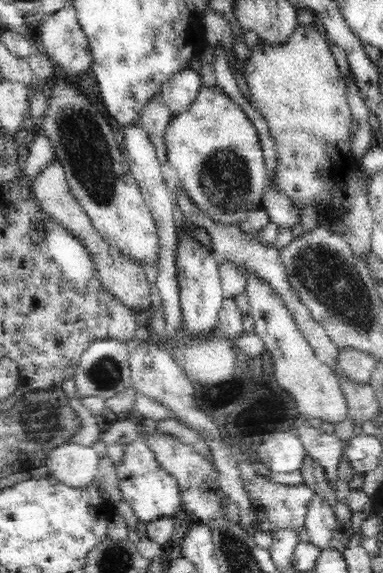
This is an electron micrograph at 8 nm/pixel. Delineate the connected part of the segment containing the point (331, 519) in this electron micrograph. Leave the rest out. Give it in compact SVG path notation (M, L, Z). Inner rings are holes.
M313 494L305 515L305 526L309 531L310 542L321 551L329 548L332 533L336 529L336 514L333 507L328 505L324 498Z

